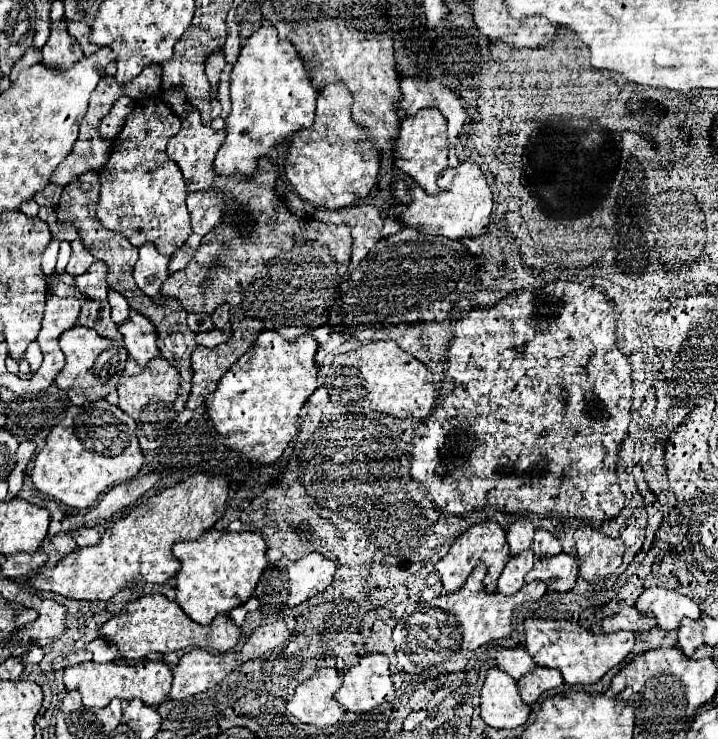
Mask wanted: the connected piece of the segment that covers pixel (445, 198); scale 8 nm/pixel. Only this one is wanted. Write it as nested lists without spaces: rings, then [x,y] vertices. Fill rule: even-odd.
[[[459,163],[456,167],[449,167],[438,177],[439,193],[429,195],[417,183],[411,181],[411,205],[409,203],[395,203],[391,215],[401,219],[405,227],[413,227],[421,233],[429,235],[443,235],[449,239],[459,237],[479,237],[489,231],[489,217],[493,211],[493,195],[491,189],[481,175],[481,169],[471,163]]]

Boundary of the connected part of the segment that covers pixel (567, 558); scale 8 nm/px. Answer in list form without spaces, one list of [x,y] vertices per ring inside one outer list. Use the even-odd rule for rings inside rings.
[[[559,553],[553,557],[537,559],[533,569],[527,573],[525,581],[531,583],[535,579],[541,579],[549,585],[549,589],[571,591],[577,581],[577,571],[579,571],[577,559],[567,553]]]

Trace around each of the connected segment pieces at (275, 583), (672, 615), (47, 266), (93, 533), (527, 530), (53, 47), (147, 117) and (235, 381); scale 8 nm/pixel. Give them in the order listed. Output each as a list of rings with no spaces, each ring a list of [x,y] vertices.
[[[307,553],[305,557],[301,557],[297,561],[283,557],[283,559],[275,561],[275,563],[269,563],[265,567],[257,587],[255,587],[255,597],[261,603],[261,611],[265,615],[281,613],[285,609],[291,609],[291,607],[311,599],[313,595],[317,595],[319,591],[323,591],[323,589],[327,589],[331,585],[335,569],[337,569],[337,563],[327,559],[321,553]]]
[[[649,587],[645,589],[637,601],[635,607],[641,613],[653,613],[657,619],[657,625],[665,631],[673,631],[681,625],[683,617],[697,619],[701,617],[701,611],[693,599],[687,595],[681,595],[677,591],[665,589],[665,587]]]
[[[51,239],[49,245],[45,247],[45,251],[43,251],[43,259],[41,259],[41,267],[43,267],[43,273],[45,273],[47,279],[51,279],[53,273],[55,273],[57,253],[59,253],[59,241],[57,241],[57,239]]]
[[[81,527],[73,533],[73,539],[77,543],[77,547],[87,547],[87,545],[95,545],[99,541],[101,533],[97,529],[87,529],[87,527]]]
[[[519,517],[509,529],[507,529],[507,543],[509,543],[509,551],[511,555],[517,555],[523,549],[531,547],[533,541],[533,533],[535,527],[527,517]]]
[[[65,19],[51,23],[51,37],[45,43],[45,47],[41,49],[41,53],[43,53],[43,65],[59,67],[59,69],[67,69],[77,59],[83,57],[79,43],[67,31]]]
[[[147,97],[135,103],[135,109],[127,117],[127,123],[119,137],[113,141],[113,151],[109,155],[107,165],[99,173],[101,181],[101,195],[99,195],[99,205],[97,205],[97,217],[105,229],[117,231],[125,235],[135,247],[141,247],[145,243],[153,243],[161,255],[173,255],[177,249],[181,249],[191,235],[191,225],[189,225],[189,211],[185,205],[187,197],[187,185],[183,181],[181,169],[177,163],[171,163],[165,145],[167,141],[181,129],[181,119],[157,97]]]
[[[277,331],[259,333],[253,347],[231,365],[231,369],[221,377],[217,389],[205,399],[207,413],[215,429],[223,437],[227,437],[229,447],[237,449],[239,453],[247,457],[253,457],[253,451],[257,449],[257,461],[263,465],[275,463],[283,455],[287,443],[297,433],[297,417],[299,417],[303,403],[319,387],[317,385],[319,367],[315,363],[315,353],[317,353],[317,341],[311,333],[305,333],[293,341],[287,341]]]

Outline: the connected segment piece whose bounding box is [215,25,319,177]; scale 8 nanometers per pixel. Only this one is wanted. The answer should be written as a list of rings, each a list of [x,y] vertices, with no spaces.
[[[273,25],[257,29],[241,43],[239,61],[231,71],[233,109],[225,119],[227,137],[215,159],[215,171],[221,175],[243,173],[249,177],[257,169],[257,159],[267,155],[279,141],[291,137],[303,125],[315,119],[317,93],[311,83],[313,63],[305,63],[295,45],[281,41]]]

